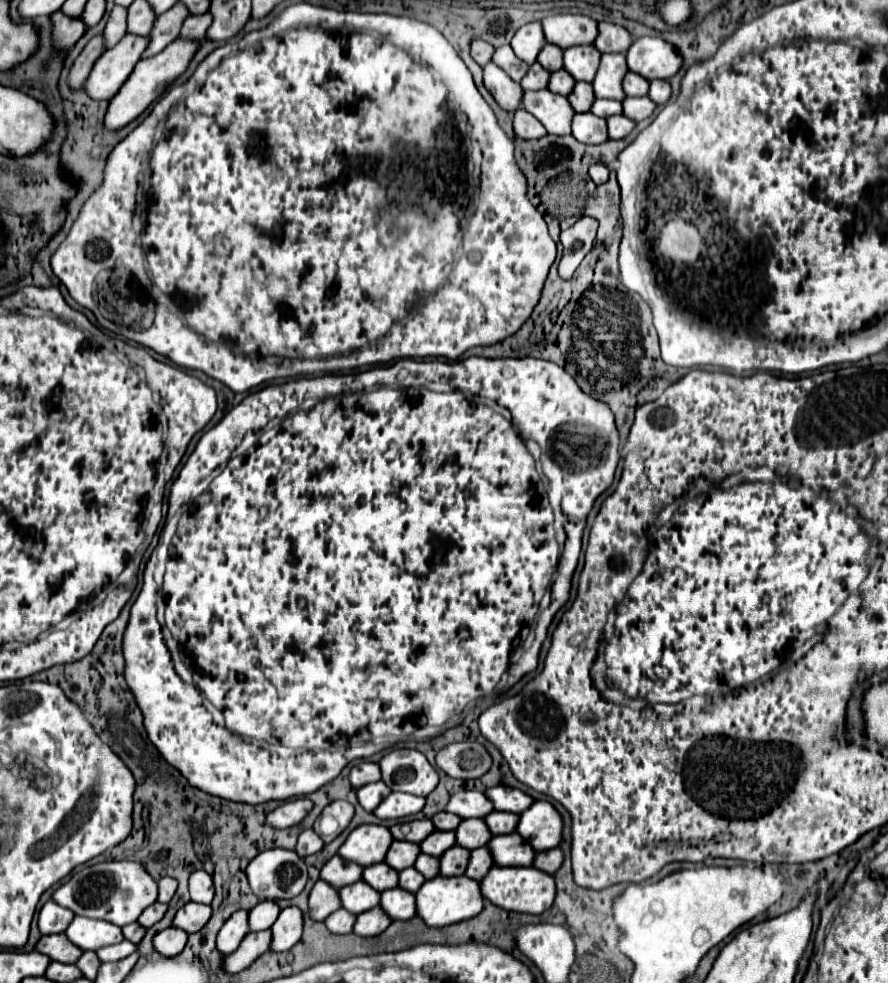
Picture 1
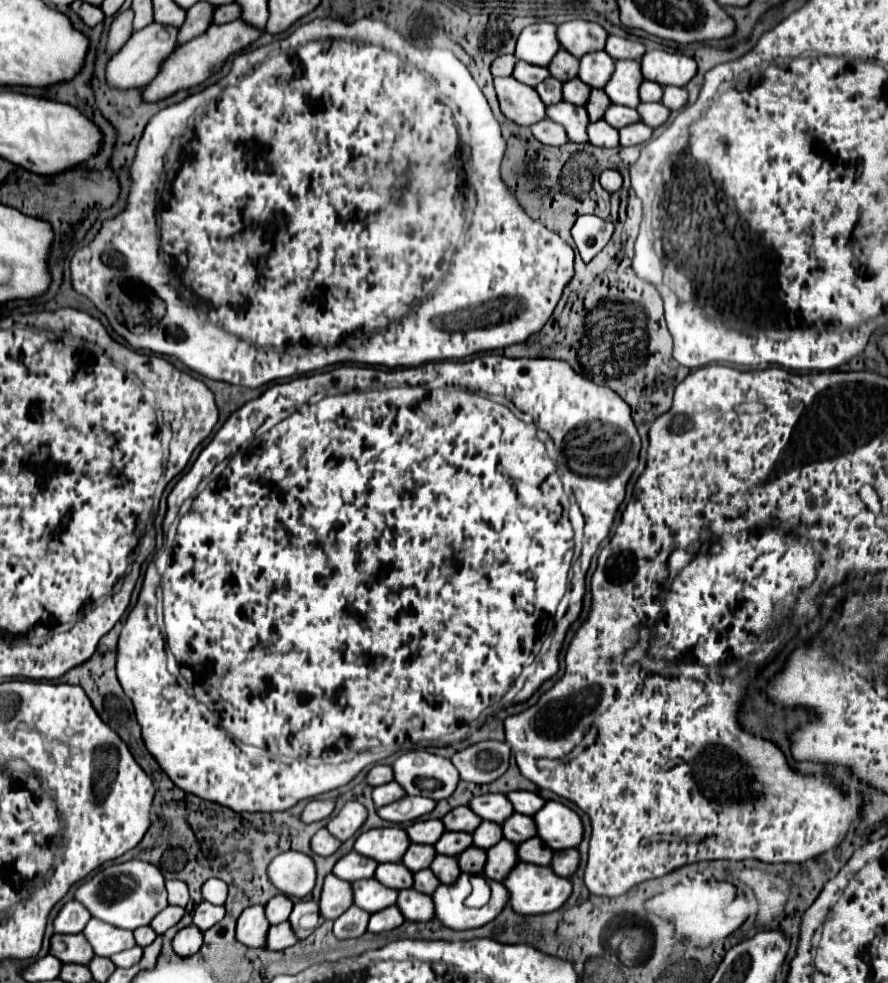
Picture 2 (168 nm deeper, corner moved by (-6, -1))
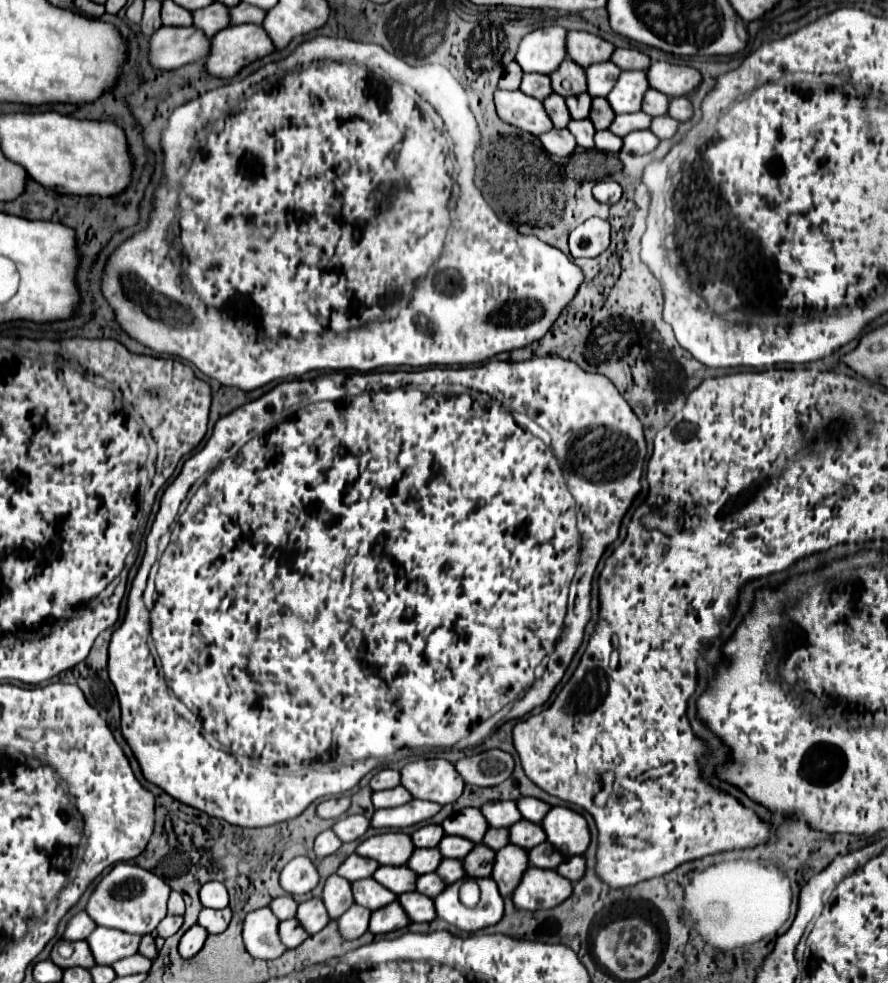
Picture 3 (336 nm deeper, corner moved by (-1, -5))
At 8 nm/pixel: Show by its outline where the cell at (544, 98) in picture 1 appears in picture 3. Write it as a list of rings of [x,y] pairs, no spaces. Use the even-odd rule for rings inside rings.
[[[588,118],[584,120],[570,120],[568,122],[568,130],[572,132],[572,136],[576,138],[576,144],[582,148],[594,148],[594,126]]]

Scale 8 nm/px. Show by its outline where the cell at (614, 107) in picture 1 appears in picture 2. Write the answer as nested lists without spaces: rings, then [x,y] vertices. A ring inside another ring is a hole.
[[[611,104],[605,112],[605,122],[611,124],[613,128],[623,128],[627,124],[635,124],[639,122],[639,114],[635,108],[627,108],[627,106],[617,106],[617,104]]]

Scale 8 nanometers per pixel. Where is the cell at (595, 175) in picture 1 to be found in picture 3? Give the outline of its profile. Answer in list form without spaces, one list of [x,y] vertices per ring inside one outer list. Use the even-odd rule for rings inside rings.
[[[602,180],[594,186],[594,198],[598,202],[604,202],[604,204],[614,204],[618,202],[622,196],[622,188],[618,182],[614,180]]]

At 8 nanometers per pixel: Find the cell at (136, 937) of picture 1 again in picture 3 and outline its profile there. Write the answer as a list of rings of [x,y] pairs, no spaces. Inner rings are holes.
[[[146,934],[142,940],[140,940],[140,948],[138,948],[138,952],[142,954],[142,956],[146,956],[146,958],[156,958],[156,946],[154,946],[154,938],[150,936],[150,934]]]

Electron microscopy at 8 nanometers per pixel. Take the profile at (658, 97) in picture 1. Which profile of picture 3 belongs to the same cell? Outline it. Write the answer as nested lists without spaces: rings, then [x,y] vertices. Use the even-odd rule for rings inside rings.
[[[676,96],[676,98],[670,98],[670,104],[668,104],[668,116],[672,116],[674,120],[678,122],[684,122],[692,116],[692,104],[686,96]]]

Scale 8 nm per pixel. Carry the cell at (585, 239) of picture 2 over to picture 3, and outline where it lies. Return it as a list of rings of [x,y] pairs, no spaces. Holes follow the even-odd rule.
[[[588,218],[570,232],[568,242],[574,258],[596,258],[610,244],[610,224],[608,220]]]

